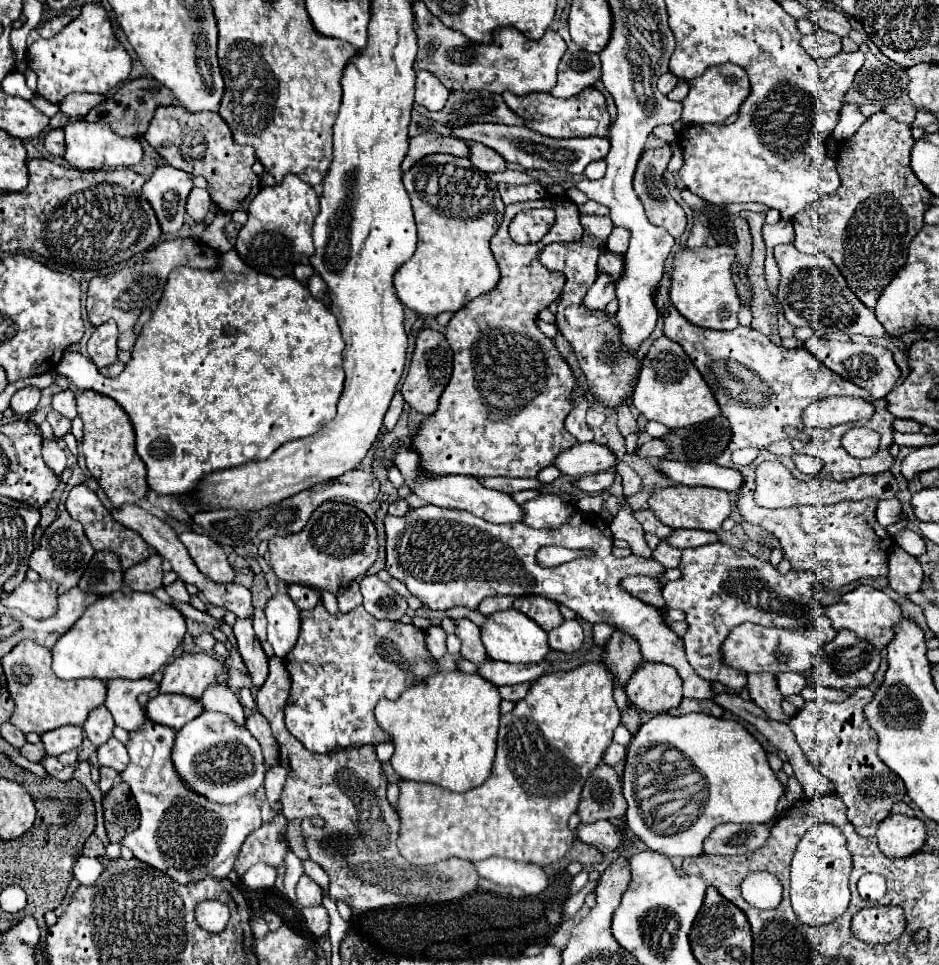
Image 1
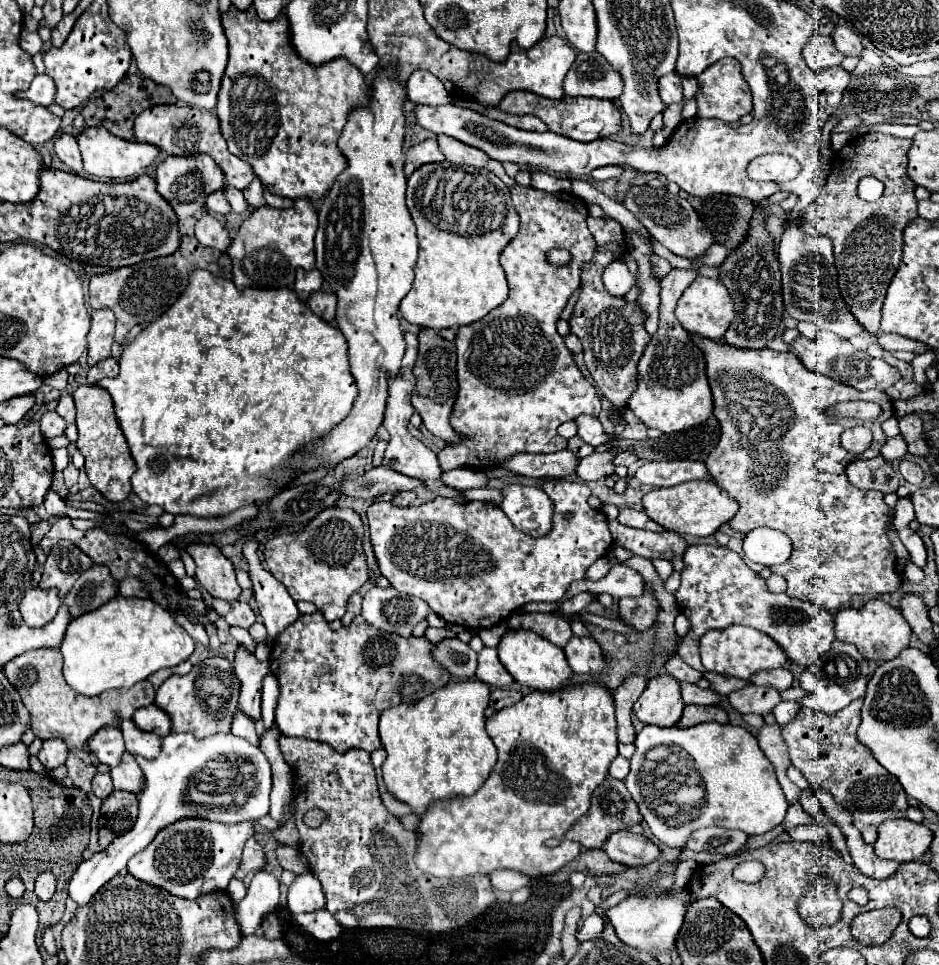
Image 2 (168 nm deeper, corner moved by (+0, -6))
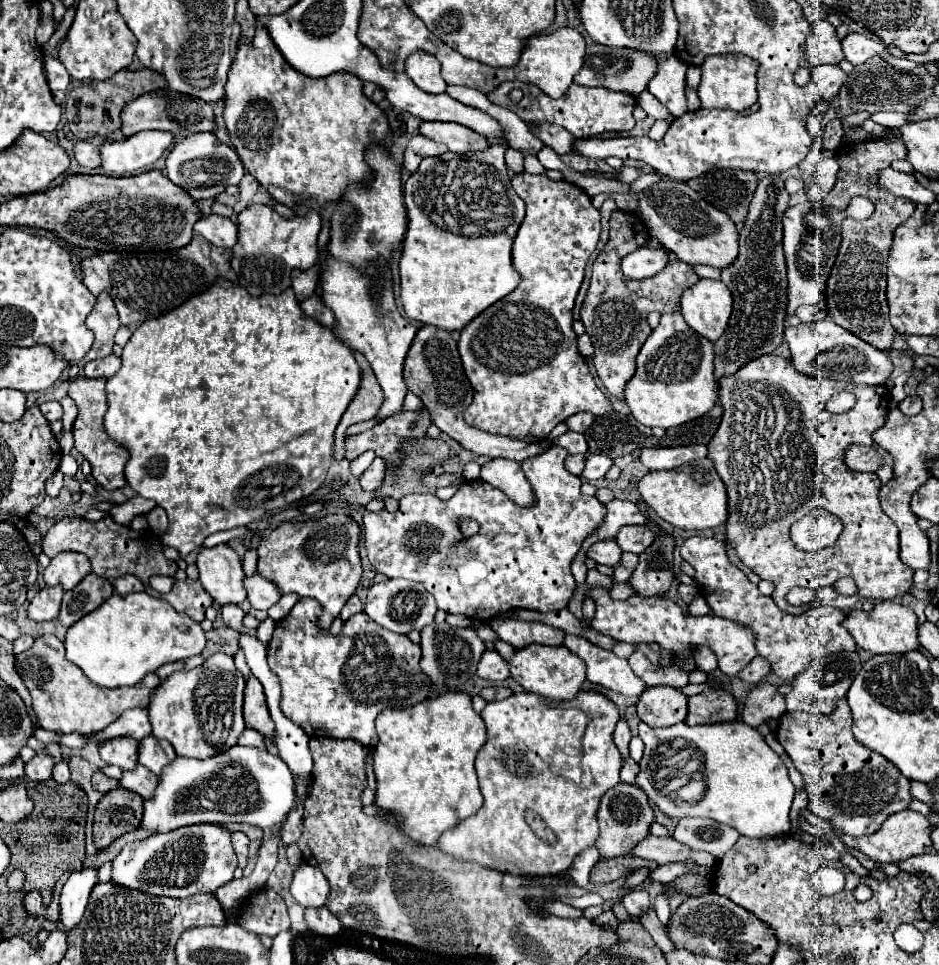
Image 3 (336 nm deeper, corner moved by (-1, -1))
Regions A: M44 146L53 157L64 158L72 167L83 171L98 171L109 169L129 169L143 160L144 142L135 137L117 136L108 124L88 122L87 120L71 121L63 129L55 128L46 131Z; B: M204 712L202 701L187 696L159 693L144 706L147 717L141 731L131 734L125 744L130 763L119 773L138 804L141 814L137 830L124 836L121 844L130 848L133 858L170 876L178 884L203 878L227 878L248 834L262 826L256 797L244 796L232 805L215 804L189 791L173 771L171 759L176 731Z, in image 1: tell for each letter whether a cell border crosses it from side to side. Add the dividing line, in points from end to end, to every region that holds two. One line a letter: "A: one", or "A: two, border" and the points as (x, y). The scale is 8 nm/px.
A: two, border (63, 128), (65, 139), (63, 157)
B: two, border (147, 719), (162, 726), (176, 730)

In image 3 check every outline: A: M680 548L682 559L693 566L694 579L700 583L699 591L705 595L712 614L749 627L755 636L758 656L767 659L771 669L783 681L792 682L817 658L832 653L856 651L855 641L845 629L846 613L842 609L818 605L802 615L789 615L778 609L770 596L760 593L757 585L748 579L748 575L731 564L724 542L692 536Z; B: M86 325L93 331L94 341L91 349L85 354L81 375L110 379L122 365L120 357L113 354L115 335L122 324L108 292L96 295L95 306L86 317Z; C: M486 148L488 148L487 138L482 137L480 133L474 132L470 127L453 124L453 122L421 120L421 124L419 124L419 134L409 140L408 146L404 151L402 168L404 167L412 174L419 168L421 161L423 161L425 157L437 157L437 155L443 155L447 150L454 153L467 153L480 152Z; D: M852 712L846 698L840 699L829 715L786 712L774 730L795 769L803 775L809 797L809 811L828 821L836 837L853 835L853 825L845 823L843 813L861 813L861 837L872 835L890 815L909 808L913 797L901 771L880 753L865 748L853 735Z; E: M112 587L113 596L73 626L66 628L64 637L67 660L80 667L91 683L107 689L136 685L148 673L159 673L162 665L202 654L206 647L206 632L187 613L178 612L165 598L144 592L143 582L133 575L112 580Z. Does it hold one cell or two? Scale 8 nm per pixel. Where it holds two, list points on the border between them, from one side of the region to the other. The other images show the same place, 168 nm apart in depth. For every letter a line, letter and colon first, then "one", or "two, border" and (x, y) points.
A: one
B: two, border (112, 354), (97, 358), (83, 363)
C: two, border (419, 134), (441, 142), (448, 149)
D: one
E: two, border (114, 592), (120, 594), (136, 591), (143, 592)

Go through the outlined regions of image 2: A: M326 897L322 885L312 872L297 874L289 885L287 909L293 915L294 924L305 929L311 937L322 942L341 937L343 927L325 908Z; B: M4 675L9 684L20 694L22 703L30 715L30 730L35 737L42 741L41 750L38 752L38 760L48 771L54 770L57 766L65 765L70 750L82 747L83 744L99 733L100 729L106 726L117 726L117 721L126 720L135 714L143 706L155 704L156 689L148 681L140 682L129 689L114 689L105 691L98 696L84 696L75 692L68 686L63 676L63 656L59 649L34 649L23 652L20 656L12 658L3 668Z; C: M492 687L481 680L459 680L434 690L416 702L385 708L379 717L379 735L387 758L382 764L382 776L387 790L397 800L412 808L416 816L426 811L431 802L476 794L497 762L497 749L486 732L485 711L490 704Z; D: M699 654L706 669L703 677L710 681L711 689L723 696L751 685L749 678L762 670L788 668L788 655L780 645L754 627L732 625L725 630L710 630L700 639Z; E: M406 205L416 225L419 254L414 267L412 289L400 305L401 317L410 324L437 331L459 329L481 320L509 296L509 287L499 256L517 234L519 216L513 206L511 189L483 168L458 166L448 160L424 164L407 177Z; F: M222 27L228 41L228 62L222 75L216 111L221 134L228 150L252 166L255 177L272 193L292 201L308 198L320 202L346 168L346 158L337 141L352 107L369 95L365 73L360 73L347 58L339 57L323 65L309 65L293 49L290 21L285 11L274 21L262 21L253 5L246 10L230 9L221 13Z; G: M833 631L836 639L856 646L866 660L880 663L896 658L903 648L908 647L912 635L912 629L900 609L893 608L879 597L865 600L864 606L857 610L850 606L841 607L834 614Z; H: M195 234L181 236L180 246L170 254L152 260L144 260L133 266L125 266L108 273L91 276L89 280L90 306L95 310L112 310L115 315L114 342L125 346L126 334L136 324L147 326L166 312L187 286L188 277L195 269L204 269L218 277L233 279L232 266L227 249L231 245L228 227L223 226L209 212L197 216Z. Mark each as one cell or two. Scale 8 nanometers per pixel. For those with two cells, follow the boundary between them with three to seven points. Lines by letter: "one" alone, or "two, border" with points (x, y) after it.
A: two, border (324, 907), (308, 912), (293, 915)
B: two, border (42, 741), (60, 739), (70, 749)
C: one
D: two, border (706, 671), (742, 677), (748, 680)
E: one
F: one
G: one
H: two, border (194, 234), (194, 237), (202, 245), (226, 251)

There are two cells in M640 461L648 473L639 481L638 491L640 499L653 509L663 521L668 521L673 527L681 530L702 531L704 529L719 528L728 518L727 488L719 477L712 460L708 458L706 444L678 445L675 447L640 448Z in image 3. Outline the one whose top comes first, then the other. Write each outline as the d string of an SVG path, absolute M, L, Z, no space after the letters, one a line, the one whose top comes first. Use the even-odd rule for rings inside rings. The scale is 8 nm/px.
M706 444L678 445L675 447L640 448L640 461L647 470L671 470L694 460L708 457Z
M705 457L680 468L651 471L639 481L640 499L663 521L681 530L702 531L719 528L728 518L727 488L719 477L712 460Z

